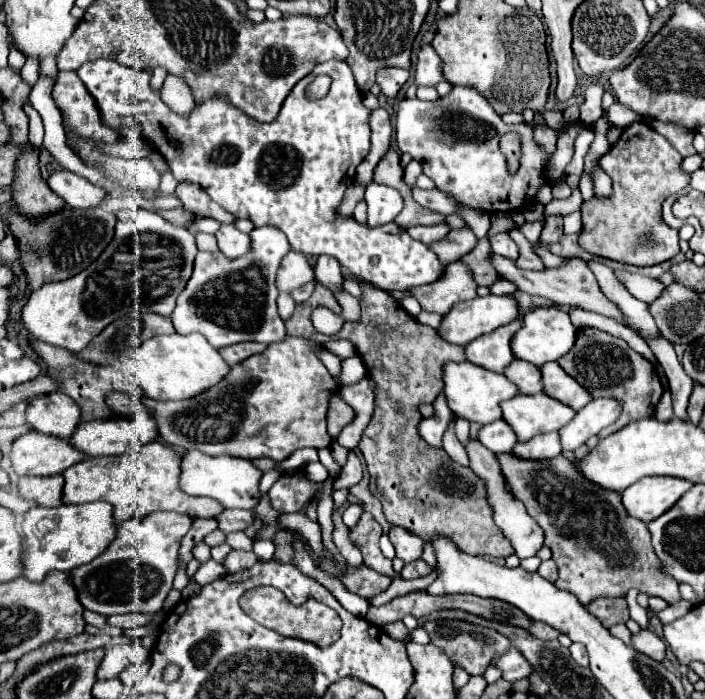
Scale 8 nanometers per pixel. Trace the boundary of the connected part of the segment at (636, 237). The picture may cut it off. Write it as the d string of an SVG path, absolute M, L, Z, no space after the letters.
M645 121L623 129L619 141L601 157L601 167L613 179L611 199L591 199L581 205L583 231L579 243L585 251L629 265L657 265L679 253L679 231L661 219L661 203L689 185L689 173L681 169L683 157Z

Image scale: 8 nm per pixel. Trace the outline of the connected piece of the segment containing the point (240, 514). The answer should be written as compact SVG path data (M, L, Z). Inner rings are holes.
M225 509L219 517L219 529L223 533L233 533L233 531L243 531L245 527L253 525L255 521L255 511L245 511L245 509Z

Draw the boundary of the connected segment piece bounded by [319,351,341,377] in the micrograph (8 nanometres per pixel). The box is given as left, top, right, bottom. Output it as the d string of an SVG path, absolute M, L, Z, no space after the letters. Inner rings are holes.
M321 351L319 357L321 357L321 361L325 363L325 367L329 369L329 373L331 373L333 377L339 377L341 372L341 361L339 361L335 355L329 355L327 351Z

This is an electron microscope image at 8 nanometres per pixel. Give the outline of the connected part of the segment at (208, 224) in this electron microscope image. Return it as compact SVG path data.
M197 219L197 221L193 221L193 225L189 227L193 233L197 233L197 231L205 231L205 233L215 233L217 229L219 229L219 221L215 221L215 219Z

